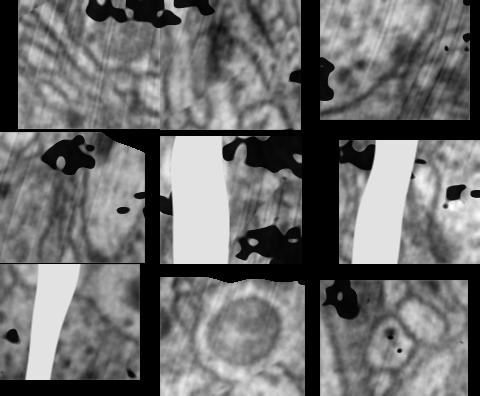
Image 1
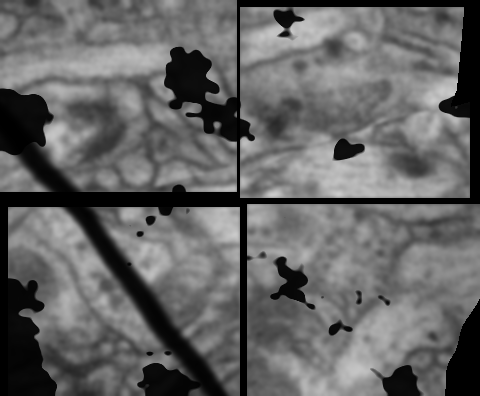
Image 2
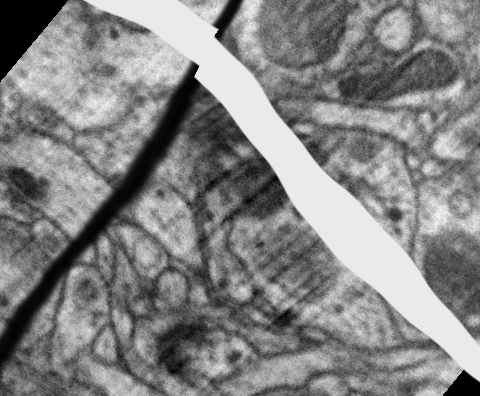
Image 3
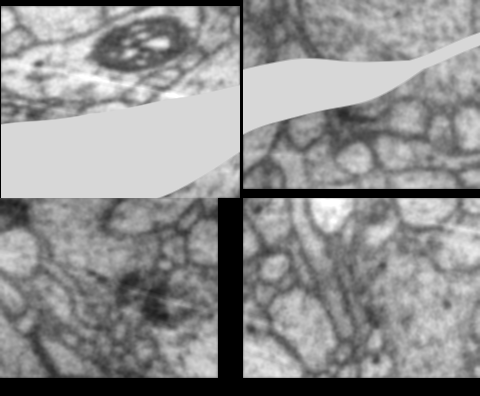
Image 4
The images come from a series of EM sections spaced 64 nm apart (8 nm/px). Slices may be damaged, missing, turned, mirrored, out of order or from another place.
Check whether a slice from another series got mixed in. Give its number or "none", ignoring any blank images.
4

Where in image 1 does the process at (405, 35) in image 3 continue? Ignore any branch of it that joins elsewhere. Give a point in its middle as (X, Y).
(158, 95)

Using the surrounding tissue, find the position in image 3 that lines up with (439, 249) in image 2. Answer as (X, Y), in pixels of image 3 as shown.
(56, 108)

